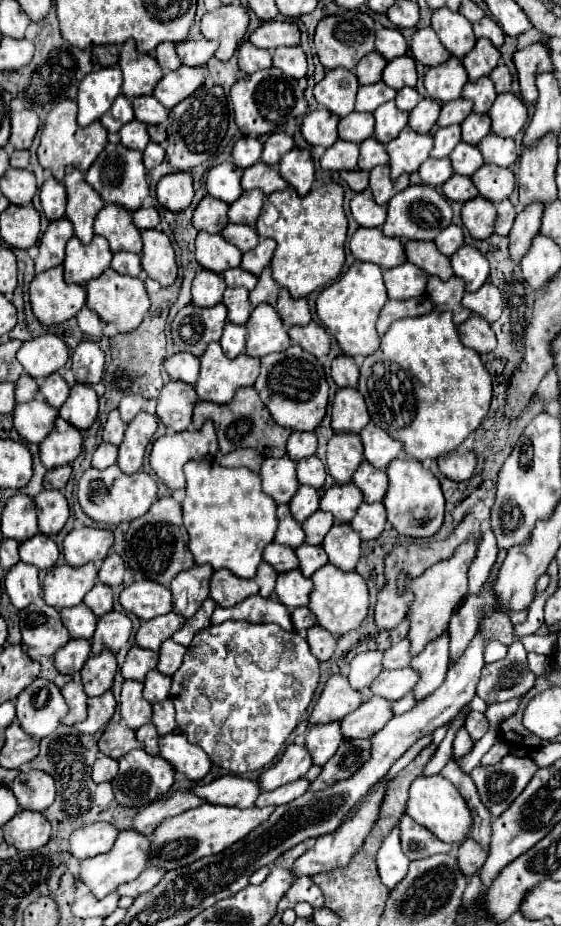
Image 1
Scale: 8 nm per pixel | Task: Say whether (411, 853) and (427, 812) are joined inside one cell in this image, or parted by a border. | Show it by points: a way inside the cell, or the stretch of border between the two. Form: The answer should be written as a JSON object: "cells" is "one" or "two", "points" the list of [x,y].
{"cells":"two","points":[[405,814],[412,817],[418,825],[422,825],[423,828],[431,831],[440,841],[453,845],[454,849]]}

